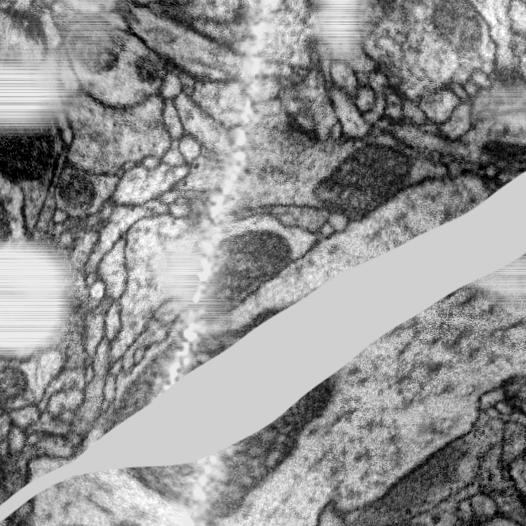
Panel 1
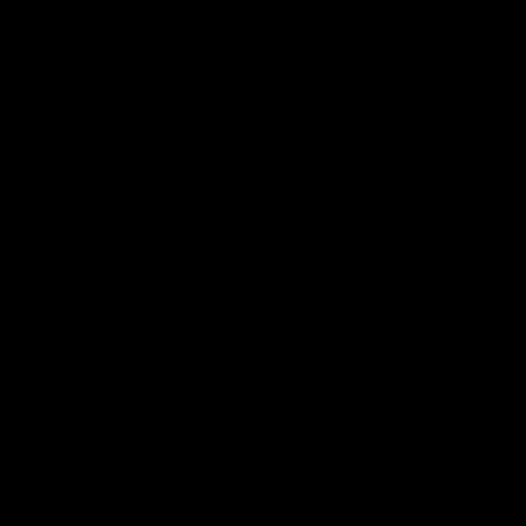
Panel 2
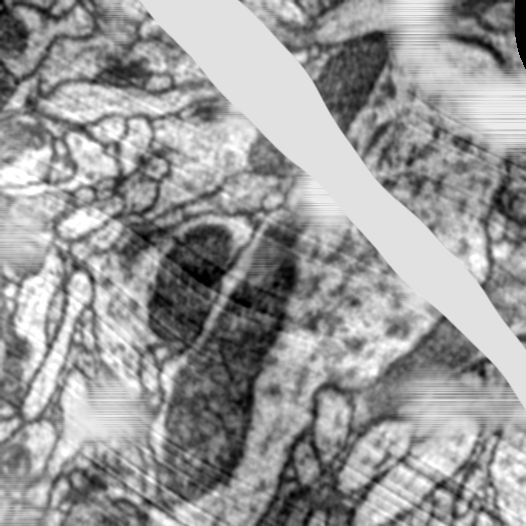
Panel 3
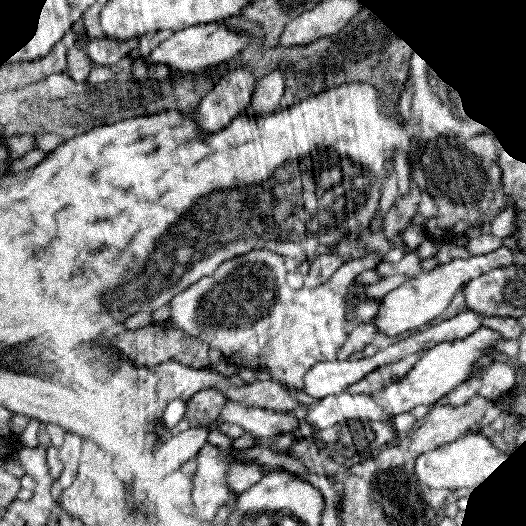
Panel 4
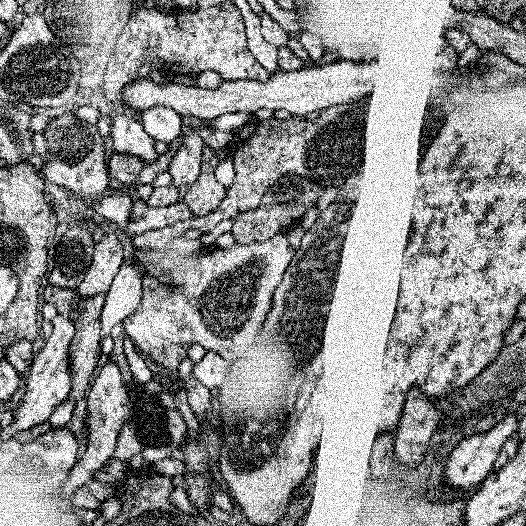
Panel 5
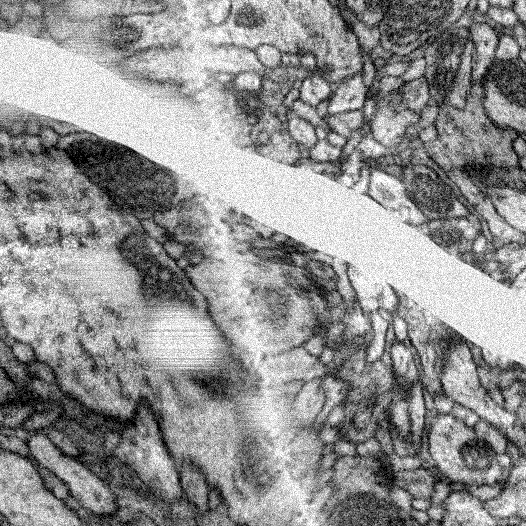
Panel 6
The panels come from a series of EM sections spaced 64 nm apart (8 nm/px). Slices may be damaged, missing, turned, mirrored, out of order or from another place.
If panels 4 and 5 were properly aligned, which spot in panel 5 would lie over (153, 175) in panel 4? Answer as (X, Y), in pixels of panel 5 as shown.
(428, 343)

